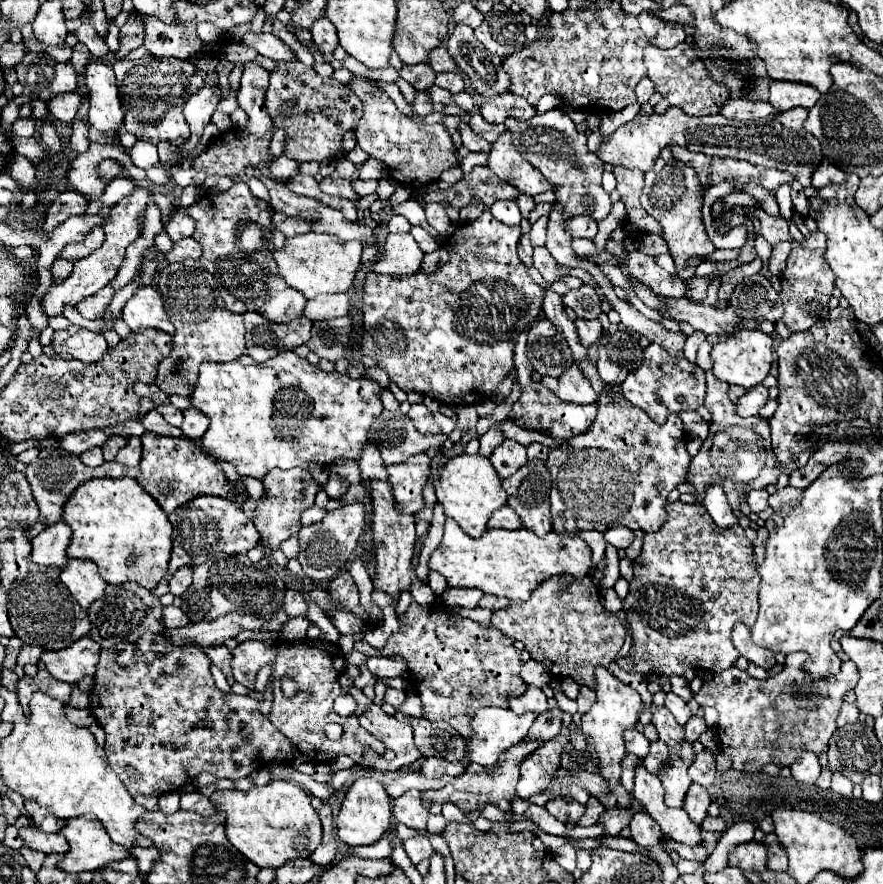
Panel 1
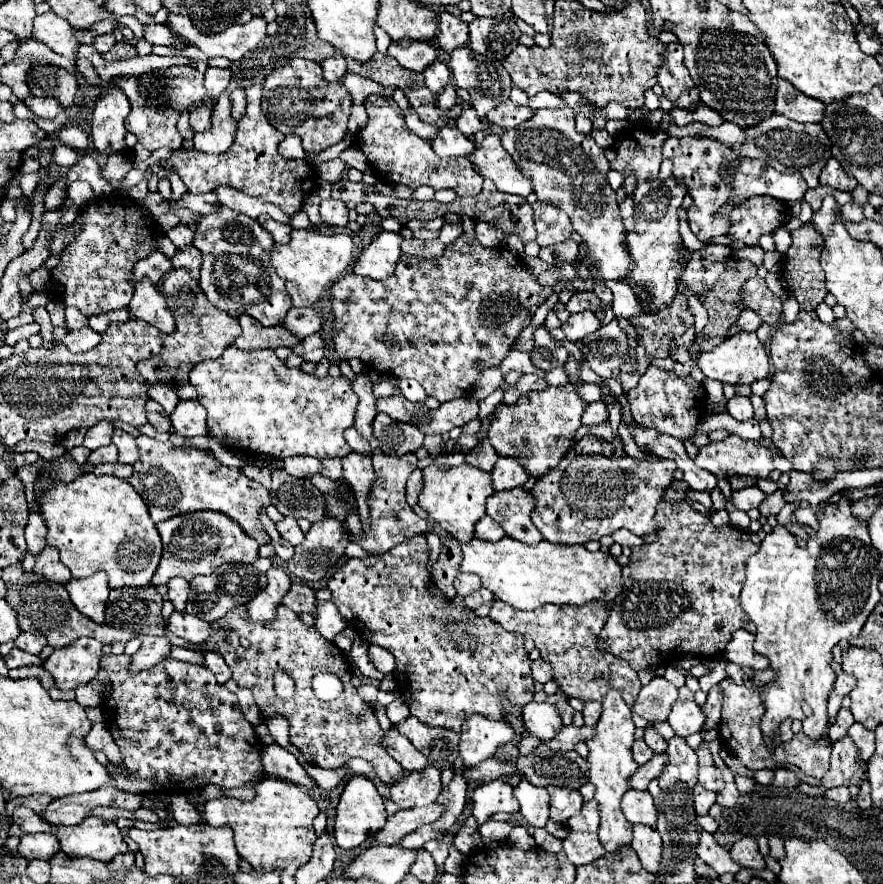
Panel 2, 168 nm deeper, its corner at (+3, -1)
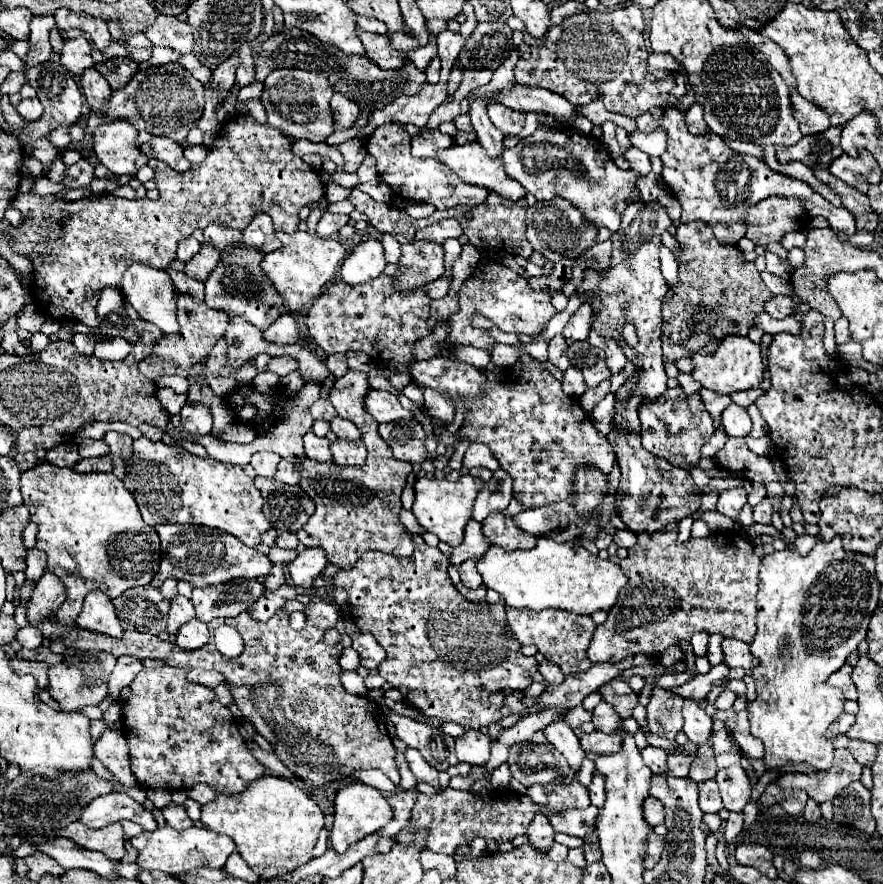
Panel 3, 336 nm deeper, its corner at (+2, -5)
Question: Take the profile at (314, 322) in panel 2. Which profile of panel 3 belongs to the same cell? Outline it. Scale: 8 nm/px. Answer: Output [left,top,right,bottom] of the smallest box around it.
[265,314,301,344]

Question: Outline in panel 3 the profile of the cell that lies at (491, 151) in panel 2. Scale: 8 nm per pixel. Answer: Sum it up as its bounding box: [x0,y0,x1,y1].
[439,140,527,200]

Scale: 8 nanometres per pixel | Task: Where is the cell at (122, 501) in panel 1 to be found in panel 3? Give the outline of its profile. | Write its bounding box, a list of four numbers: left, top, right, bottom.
[21,462,161,626]

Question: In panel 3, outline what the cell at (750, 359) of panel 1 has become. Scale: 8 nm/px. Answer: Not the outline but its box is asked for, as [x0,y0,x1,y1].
[693,336,763,394]

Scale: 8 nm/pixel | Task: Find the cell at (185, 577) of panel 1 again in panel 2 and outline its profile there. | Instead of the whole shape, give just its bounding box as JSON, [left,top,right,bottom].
[168,578,190,612]

